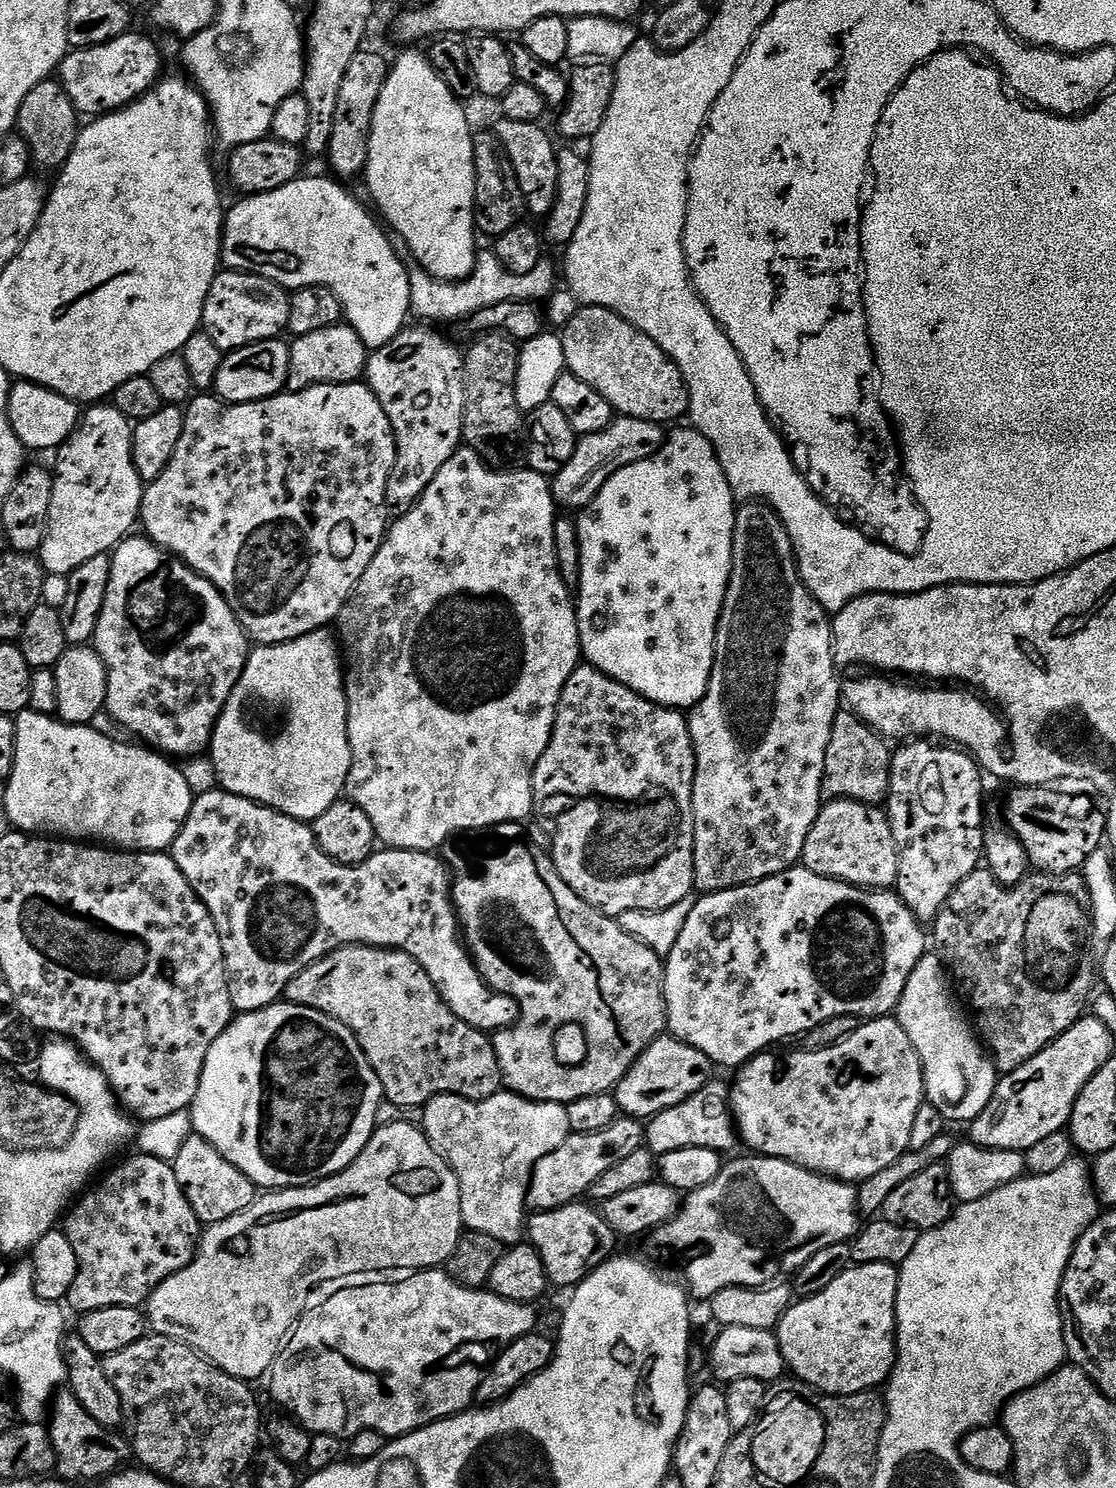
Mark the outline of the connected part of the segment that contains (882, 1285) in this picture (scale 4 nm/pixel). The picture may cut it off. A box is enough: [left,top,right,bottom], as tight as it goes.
[774,1264,901,1396]

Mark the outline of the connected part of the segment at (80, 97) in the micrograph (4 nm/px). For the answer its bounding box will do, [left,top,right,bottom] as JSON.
[58,30,162,118]

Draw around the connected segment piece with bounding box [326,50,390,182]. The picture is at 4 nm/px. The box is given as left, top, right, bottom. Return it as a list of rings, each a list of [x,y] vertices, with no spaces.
[[[368,51],[354,54],[354,58],[350,58],[350,66],[346,66],[346,78],[342,78],[342,87],[338,89],[338,107],[334,110],[334,130],[330,130],[326,161],[344,182],[354,179],[359,172],[361,175],[368,167],[374,106],[378,106],[378,94],[382,94],[390,67],[389,57]]]

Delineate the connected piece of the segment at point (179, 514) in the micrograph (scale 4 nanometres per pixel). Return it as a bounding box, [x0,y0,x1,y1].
[132,326,464,645]

